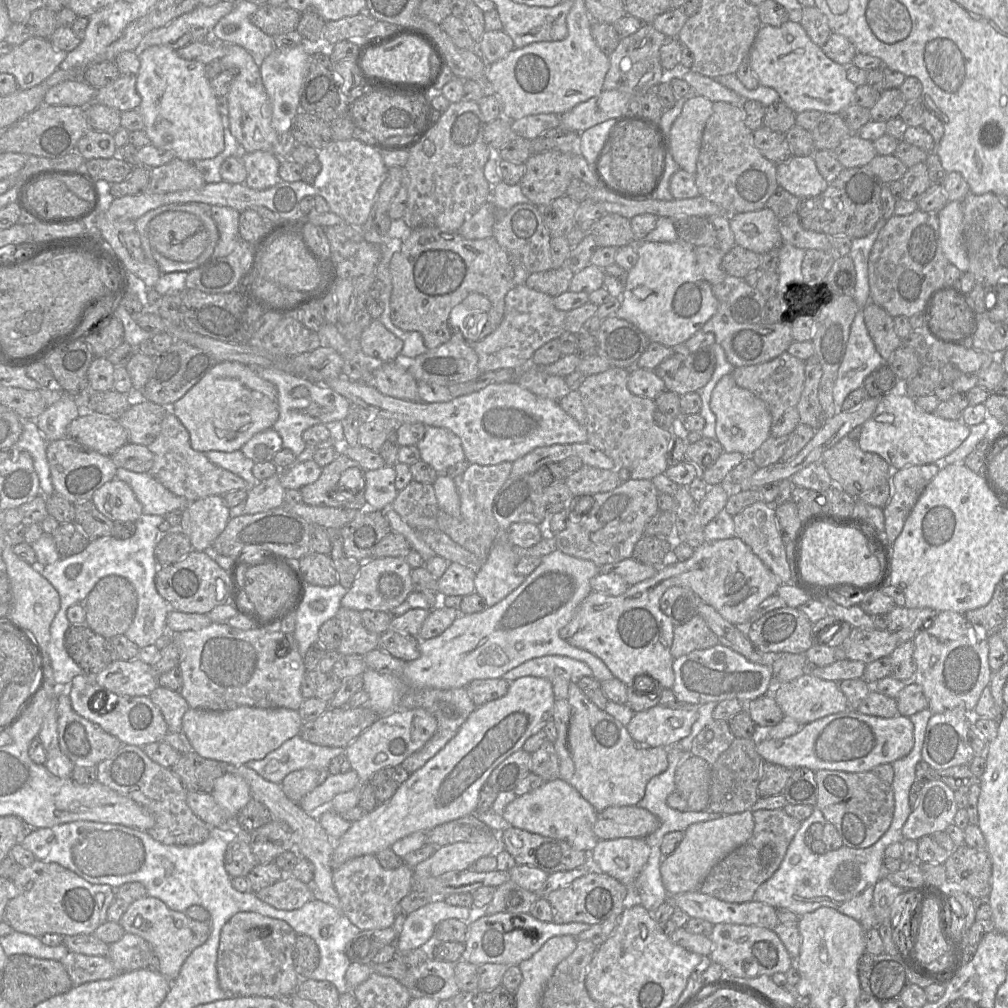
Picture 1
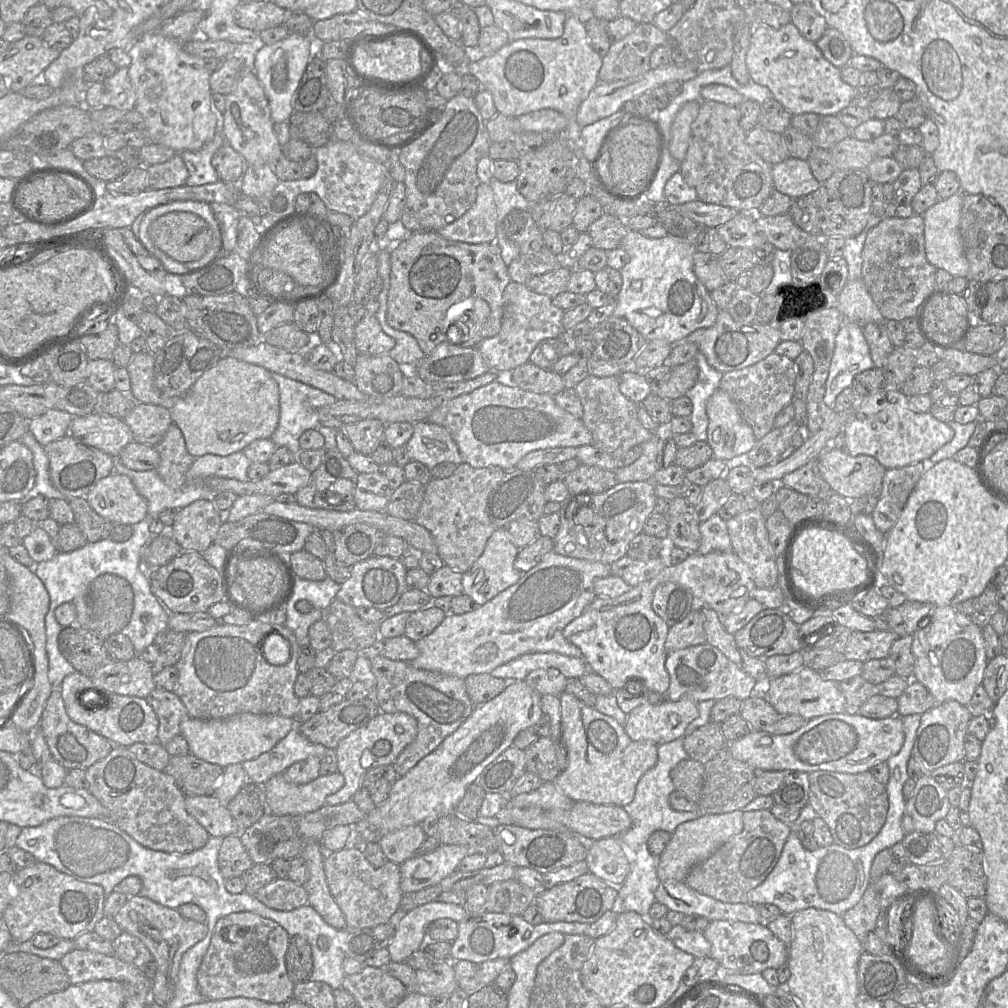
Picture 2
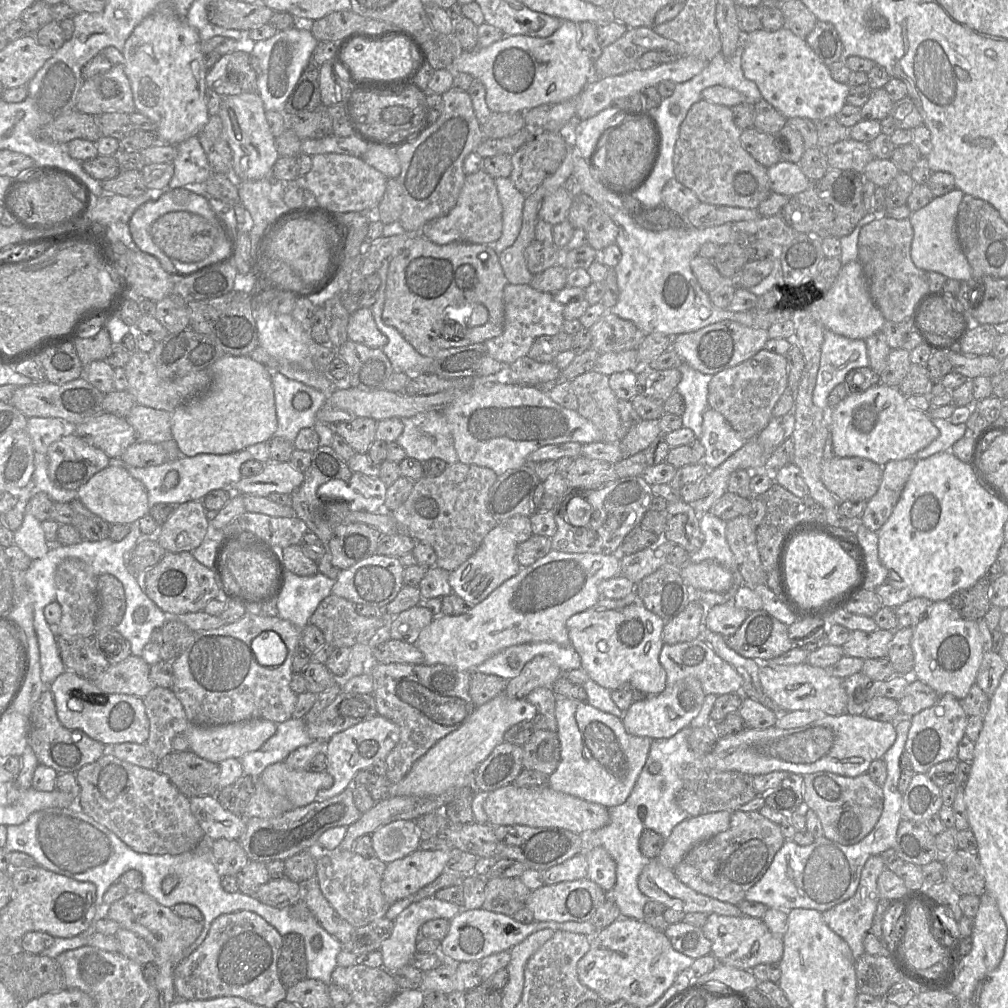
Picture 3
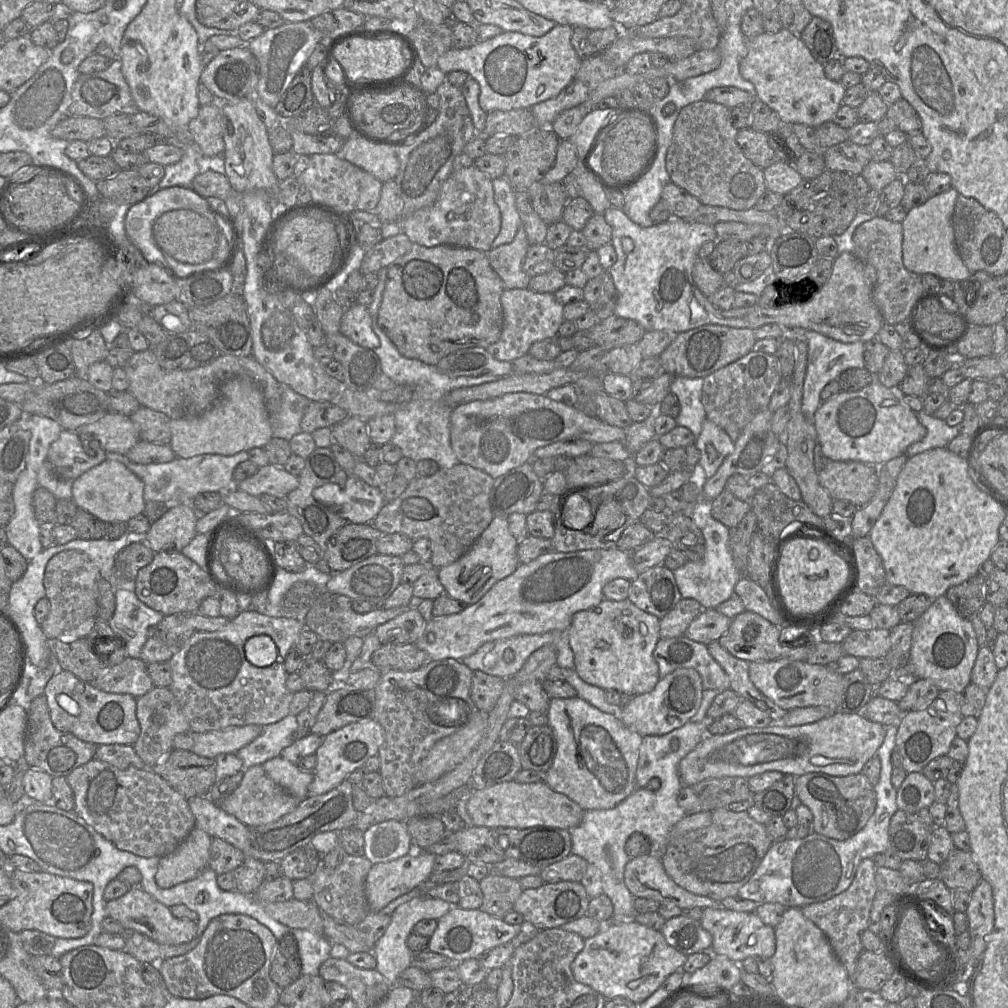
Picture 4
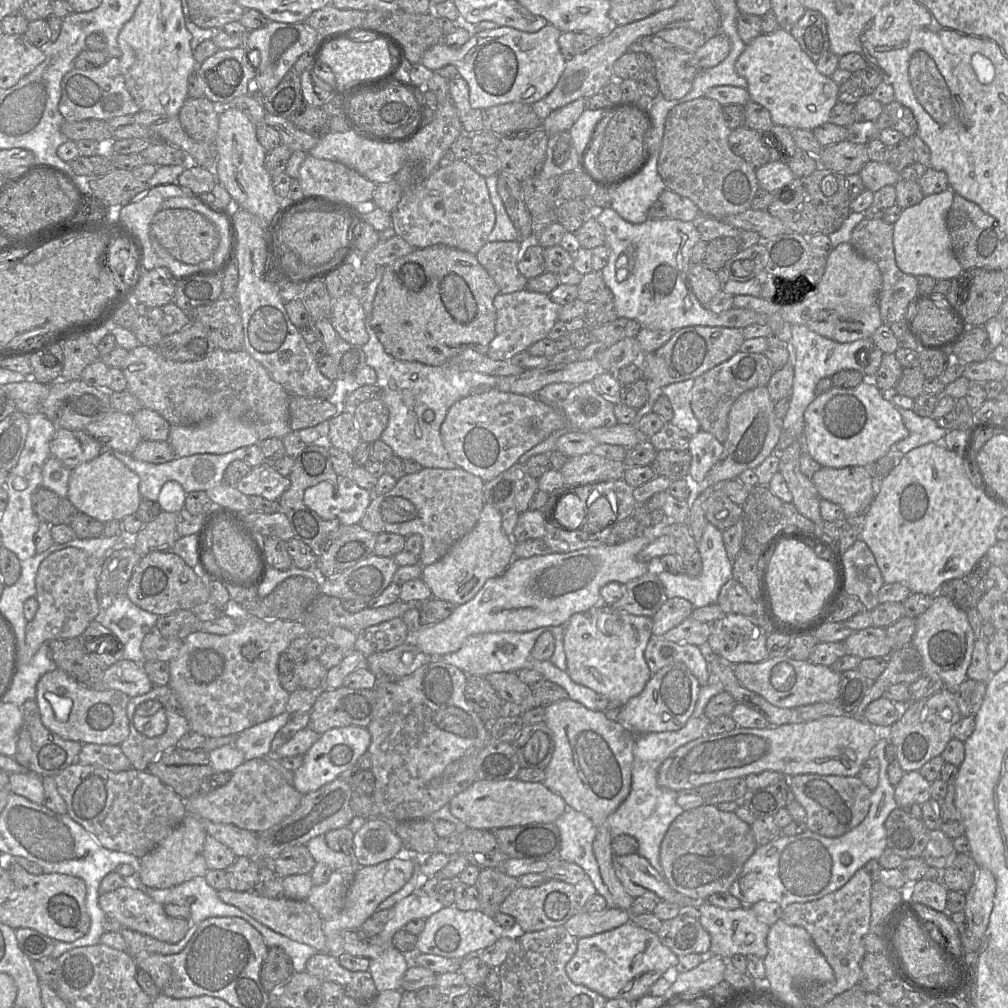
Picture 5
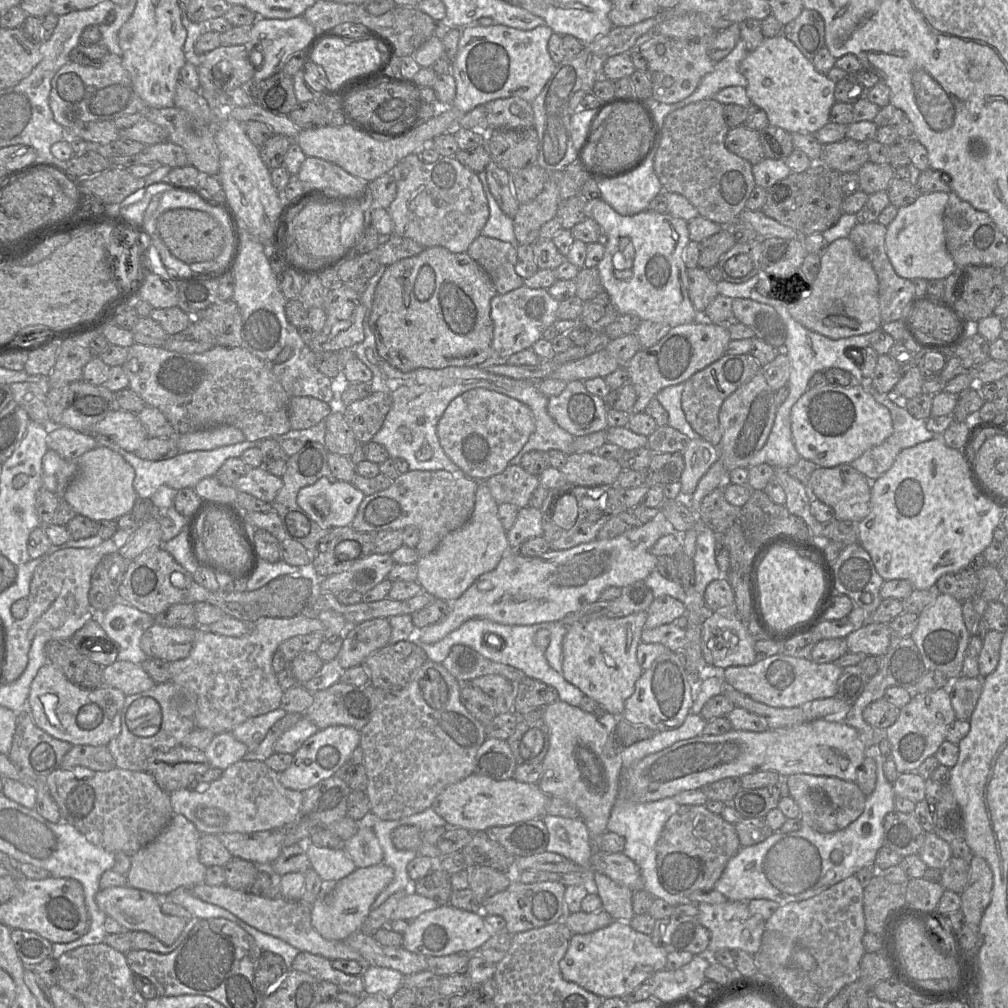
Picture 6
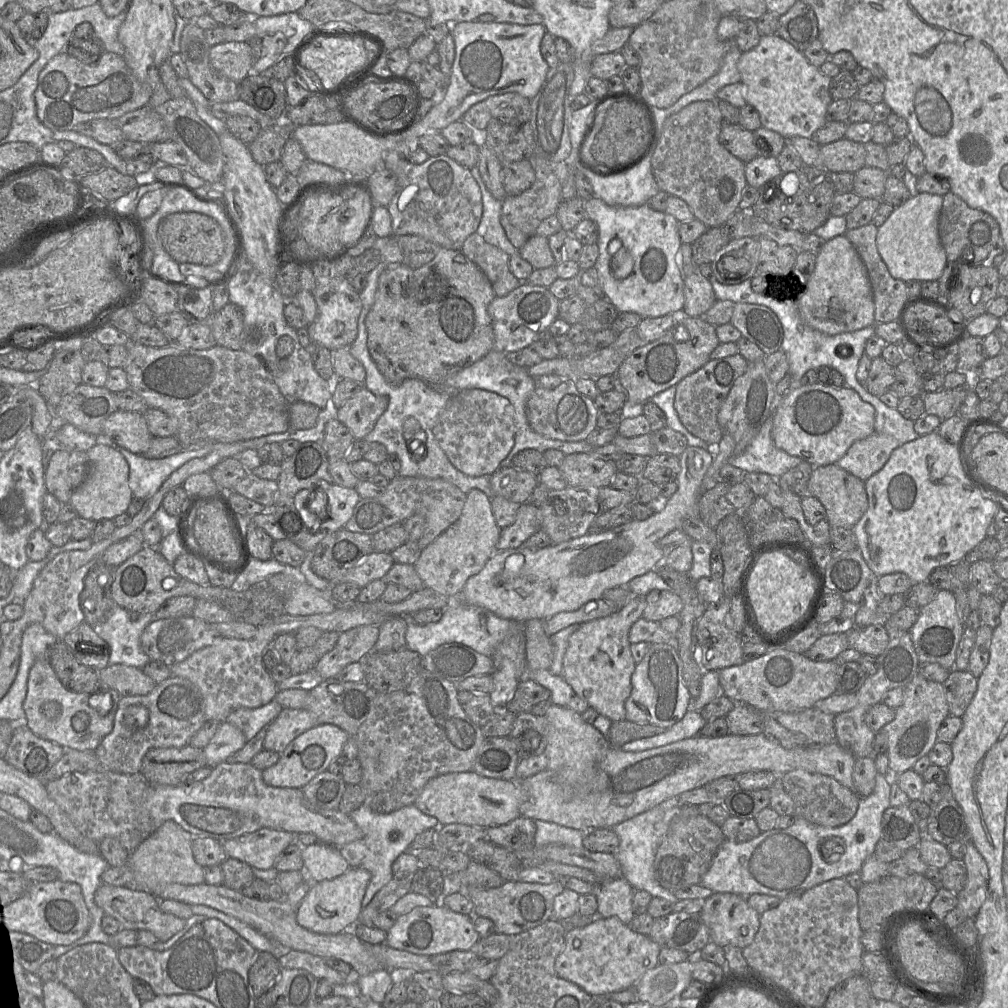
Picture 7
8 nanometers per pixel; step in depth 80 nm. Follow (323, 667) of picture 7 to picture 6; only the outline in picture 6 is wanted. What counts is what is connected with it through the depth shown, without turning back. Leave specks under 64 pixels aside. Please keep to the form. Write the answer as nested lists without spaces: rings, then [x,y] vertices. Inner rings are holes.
[[[375,618],[359,623],[343,638],[336,660],[345,670],[364,664],[371,653],[389,644],[390,636],[388,618]]]

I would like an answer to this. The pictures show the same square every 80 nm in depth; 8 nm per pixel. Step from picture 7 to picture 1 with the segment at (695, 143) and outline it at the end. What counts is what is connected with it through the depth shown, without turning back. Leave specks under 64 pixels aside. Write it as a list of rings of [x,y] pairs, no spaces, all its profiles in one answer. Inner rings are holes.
[[[714,102],[712,114],[704,127],[695,182],[705,199],[719,205],[730,216],[765,208],[768,199],[779,187],[776,166],[755,147],[753,132],[744,122],[741,105]]]

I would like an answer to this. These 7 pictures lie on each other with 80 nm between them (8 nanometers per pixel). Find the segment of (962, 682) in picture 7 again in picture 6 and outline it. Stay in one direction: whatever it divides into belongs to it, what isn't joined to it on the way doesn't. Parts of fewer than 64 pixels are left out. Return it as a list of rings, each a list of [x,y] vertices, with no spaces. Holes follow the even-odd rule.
[[[959,676],[950,681],[948,689],[956,718],[969,720],[983,689],[983,678]]]

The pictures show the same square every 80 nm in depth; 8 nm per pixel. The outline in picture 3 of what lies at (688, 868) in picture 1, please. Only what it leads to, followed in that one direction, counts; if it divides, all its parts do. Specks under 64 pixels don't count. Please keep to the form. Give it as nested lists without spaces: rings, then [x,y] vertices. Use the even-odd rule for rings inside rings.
[[[732,812],[703,813],[680,822],[666,839],[657,861],[673,870],[695,845],[726,831]]]

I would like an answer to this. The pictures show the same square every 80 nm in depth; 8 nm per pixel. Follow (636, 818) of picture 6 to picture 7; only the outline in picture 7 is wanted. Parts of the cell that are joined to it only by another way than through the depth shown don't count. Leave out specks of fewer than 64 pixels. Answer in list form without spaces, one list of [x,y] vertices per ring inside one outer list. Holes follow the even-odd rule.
[[[677,797],[670,798],[611,828],[620,840],[619,847],[614,852],[614,855],[621,866],[622,877],[634,890],[646,891],[653,898],[658,897],[665,899],[672,905],[677,903],[679,899],[673,892],[663,888],[656,880],[654,874],[654,859],[659,845],[662,843],[668,832],[671,820],[679,812],[681,807]]]

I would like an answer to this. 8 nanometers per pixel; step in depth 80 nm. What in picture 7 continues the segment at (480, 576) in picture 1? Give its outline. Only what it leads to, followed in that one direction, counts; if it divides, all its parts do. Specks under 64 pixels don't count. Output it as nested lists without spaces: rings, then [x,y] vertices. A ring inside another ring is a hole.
[[[471,490],[459,519],[423,548],[413,565],[424,586],[458,599],[466,581],[480,572],[495,553],[500,530],[492,513],[491,498],[481,490]]]

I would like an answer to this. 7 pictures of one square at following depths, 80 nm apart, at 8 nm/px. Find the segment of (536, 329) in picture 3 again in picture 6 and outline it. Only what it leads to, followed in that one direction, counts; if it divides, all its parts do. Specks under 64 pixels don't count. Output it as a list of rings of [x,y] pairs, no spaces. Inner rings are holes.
[[[525,285],[505,294],[496,294],[491,300],[491,318],[494,323],[493,354],[500,358],[531,349],[542,338],[545,330],[557,321],[559,303],[547,289],[533,289]]]

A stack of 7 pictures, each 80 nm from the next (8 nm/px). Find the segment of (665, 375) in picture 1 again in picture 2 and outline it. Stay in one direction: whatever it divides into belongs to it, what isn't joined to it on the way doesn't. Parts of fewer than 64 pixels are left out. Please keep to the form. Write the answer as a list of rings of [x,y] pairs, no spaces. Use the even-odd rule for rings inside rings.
[[[695,359],[680,365],[661,365],[644,371],[651,394],[674,400],[684,396],[698,379],[699,368]]]

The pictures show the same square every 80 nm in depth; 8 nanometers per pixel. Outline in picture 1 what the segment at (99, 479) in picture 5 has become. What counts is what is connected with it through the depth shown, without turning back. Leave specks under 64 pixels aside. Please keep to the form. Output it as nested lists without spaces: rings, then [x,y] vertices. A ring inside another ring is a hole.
[[[117,478],[103,484],[91,501],[113,522],[136,522],[143,514],[142,504],[132,488]]]

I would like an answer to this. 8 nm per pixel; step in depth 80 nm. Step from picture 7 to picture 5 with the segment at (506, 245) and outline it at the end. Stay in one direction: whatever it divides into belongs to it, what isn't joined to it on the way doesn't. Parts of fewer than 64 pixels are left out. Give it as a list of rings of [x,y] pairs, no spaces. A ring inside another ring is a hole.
[[[497,175],[485,177],[485,181],[496,215],[495,225],[488,236],[488,241],[514,241],[519,239],[519,232],[507,214],[497,191]]]

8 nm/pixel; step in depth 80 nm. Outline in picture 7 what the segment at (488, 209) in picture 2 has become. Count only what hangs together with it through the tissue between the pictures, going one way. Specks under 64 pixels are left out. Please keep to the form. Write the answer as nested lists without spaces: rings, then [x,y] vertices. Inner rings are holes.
[[[400,140],[396,146],[394,146],[392,149],[390,149],[386,155],[384,156],[384,166],[387,169],[393,171],[397,177],[397,187],[396,187],[396,193],[393,196],[392,200],[387,206],[387,209],[389,211],[389,214],[391,216],[391,226],[392,226],[392,233],[395,235],[418,235],[425,239],[430,240],[431,242],[439,245],[440,247],[444,247],[447,249],[454,249],[454,250],[460,250],[465,239],[476,232],[479,223],[481,221],[482,212],[483,212],[483,203],[482,203],[482,195],[481,190],[479,188],[478,183],[472,176],[470,169],[462,166],[452,158],[450,158],[447,155],[438,155],[429,157],[425,162],[414,164],[410,161],[410,154],[412,151],[415,151],[415,149],[419,147],[418,141],[404,141]]]

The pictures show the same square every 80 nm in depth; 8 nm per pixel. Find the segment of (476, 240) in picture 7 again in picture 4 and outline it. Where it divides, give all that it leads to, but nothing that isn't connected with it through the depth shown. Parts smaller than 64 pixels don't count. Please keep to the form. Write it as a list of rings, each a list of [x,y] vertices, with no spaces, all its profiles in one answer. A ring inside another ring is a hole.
[[[521,224],[512,242],[491,248],[487,252],[490,265],[503,281],[505,289],[528,287],[531,277],[523,270],[523,262],[529,246]]]

